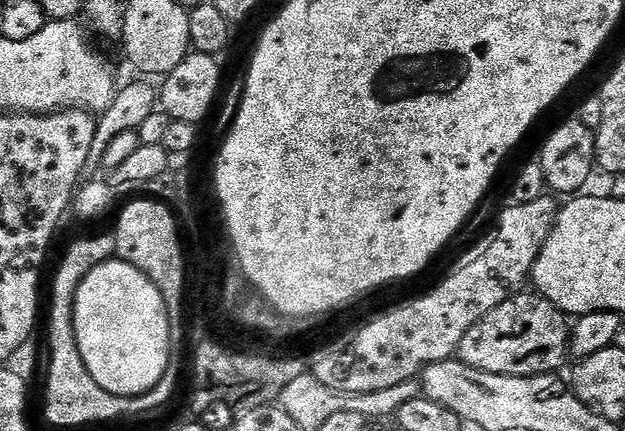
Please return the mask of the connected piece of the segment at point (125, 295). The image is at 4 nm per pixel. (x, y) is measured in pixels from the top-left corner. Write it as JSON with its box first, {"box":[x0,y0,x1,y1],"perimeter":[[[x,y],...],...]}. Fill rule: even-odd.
{"box":[75,258,173,398],"perimeter":[[[112,258],[104,264],[98,264],[96,268],[90,272],[81,282],[81,286],[75,295],[75,337],[77,338],[77,346],[81,350],[81,358],[85,362],[85,366],[89,370],[89,374],[93,374],[93,382],[97,382],[97,386],[101,386],[109,394],[117,394],[118,396],[130,396],[132,398],[145,394],[153,386],[157,386],[161,382],[161,378],[168,375],[171,364],[171,328],[173,321],[167,313],[167,303],[161,294],[161,290],[157,290],[157,286],[148,276],[141,274],[139,270],[127,264],[121,258]]]}

